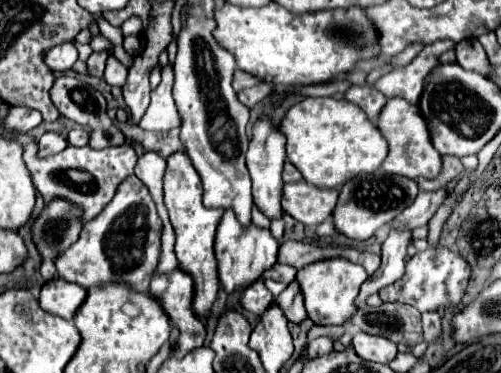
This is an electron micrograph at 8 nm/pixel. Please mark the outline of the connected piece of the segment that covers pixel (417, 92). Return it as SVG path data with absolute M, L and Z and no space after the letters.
M437 40L425 46L417 58L413 58L407 66L395 68L375 82L375 88L383 92L387 98L405 98L409 104L417 104L423 92L423 78L429 74L433 66L437 66L437 56L453 50L453 40Z

